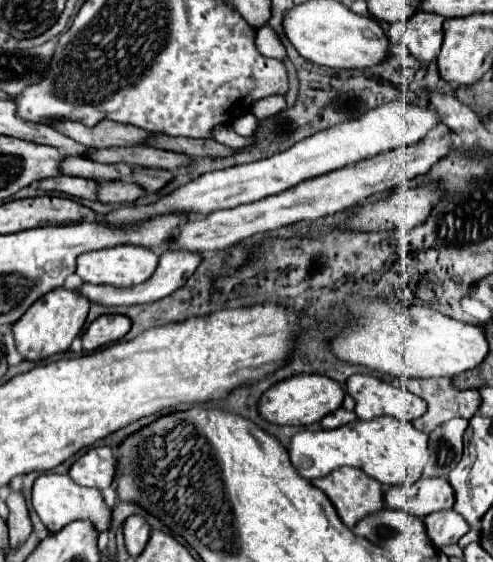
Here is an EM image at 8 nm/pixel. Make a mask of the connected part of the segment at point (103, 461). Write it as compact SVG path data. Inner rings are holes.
M97 446L87 450L73 466L69 468L69 476L79 486L87 488L109 488L115 474L115 456L111 448Z

